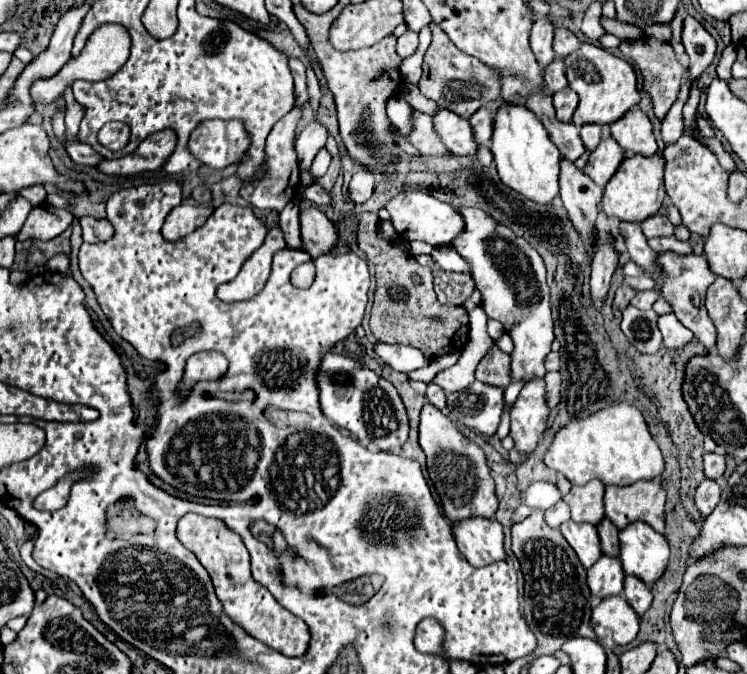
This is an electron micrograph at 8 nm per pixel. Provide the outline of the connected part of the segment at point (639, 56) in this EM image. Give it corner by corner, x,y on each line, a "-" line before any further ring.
645,35
645,37
633,39
633,41
621,41
619,51
623,53
623,57
625,57
627,61
635,63
635,65
641,69
641,73
643,73
643,77
645,77
643,85
645,85
645,89
649,91
651,99
653,99
655,115
657,115
657,119
663,119
665,113
667,113
667,111
671,109
671,105
675,103
677,93
679,93
679,87
681,87
681,83
683,83
685,77
687,77
687,69
679,63
679,59
677,59
673,47
671,47
669,43
663,43
663,41
655,39
655,37
647,37
647,35

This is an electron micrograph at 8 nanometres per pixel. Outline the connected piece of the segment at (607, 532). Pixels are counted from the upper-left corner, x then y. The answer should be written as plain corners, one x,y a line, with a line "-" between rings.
603,519
597,525
597,531
599,531
599,537
601,537
603,555
619,557
619,529
613,523
609,523
607,519

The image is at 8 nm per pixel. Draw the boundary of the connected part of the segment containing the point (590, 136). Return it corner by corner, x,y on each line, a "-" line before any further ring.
583,125
581,127
581,139
589,151
593,151
601,141
601,127
599,125

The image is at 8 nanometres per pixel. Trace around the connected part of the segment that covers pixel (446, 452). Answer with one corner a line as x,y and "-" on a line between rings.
425,403
421,409
419,421
419,445
427,455
427,471
435,485
435,491
441,499
445,515
459,523
469,517
493,517
497,511
497,495
491,471
487,467
485,453
479,445
469,441
455,423
437,411
431,403

